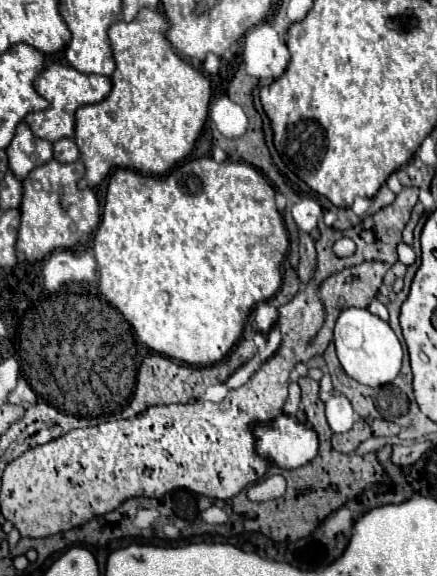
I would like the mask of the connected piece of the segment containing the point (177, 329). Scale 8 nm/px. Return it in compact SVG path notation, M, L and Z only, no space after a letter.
M211 156L187 160L185 164L171 170L165 178L141 174L141 172L127 170L127 168L115 170L109 180L109 186L107 186L101 224L93 238L93 250L95 250L95 258L97 258L97 266L99 266L101 294L125 316L125 320L135 328L135 332L143 344L147 344L149 348L153 348L155 352L159 352L163 356L169 356L169 358L175 358L175 360L181 360L181 362L193 364L193 366L211 366L219 360L223 360L227 356L227 352L235 346L235 342L239 340L239 336L245 328L245 322L247 322L251 310L255 308L255 304L265 302L275 296L275 292L281 286L281 262L285 258L287 248L289 248L287 228L275 206L275 190L271 188L267 178L255 166L251 166L247 162L233 162L233 160L215 162Z

